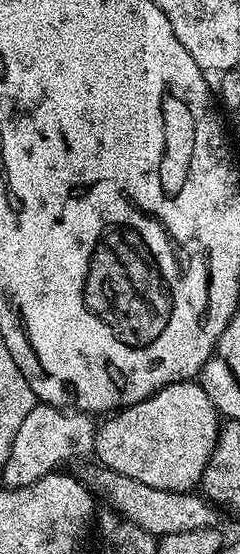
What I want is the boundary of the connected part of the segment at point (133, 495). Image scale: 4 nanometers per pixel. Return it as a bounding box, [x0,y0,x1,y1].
[78,464,221,536]

